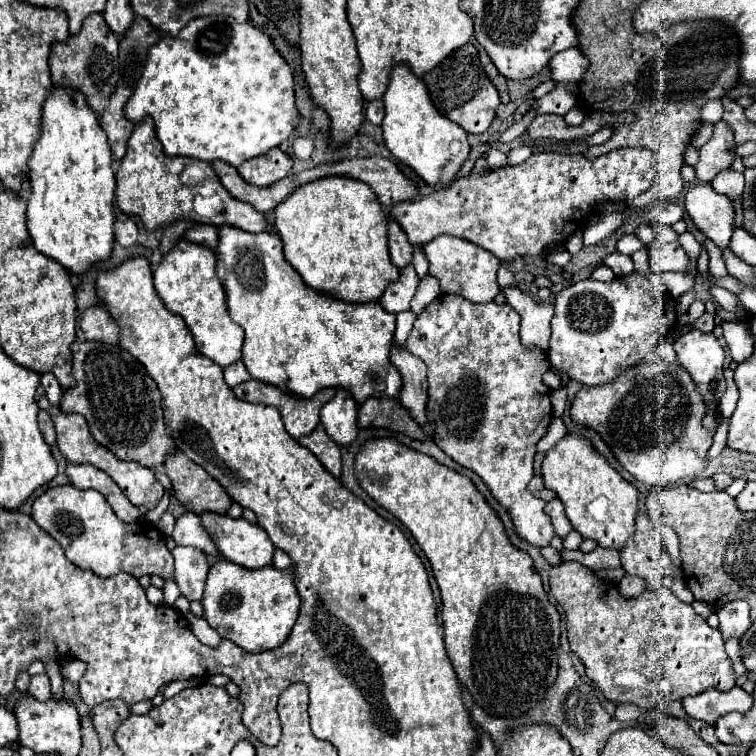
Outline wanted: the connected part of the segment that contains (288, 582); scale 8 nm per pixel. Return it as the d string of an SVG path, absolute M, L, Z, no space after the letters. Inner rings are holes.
M227 559L211 565L205 593L201 599L207 623L223 637L239 645L243 651L259 653L263 649L279 647L291 633L299 615L299 595L293 583L293 571L279 571L263 567L249 571Z

